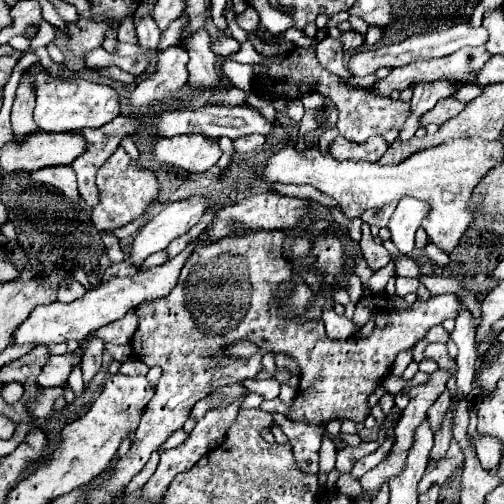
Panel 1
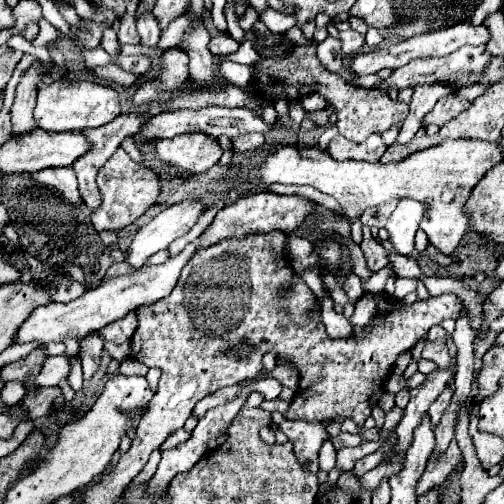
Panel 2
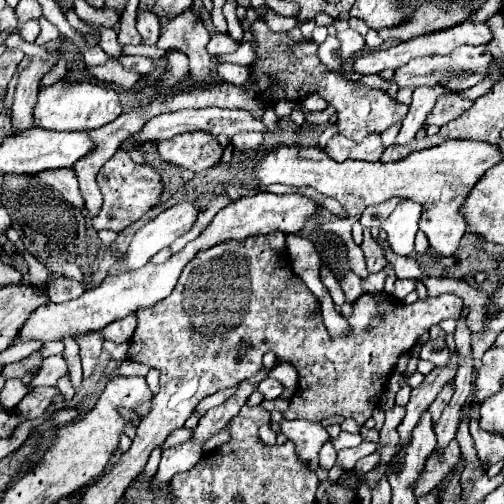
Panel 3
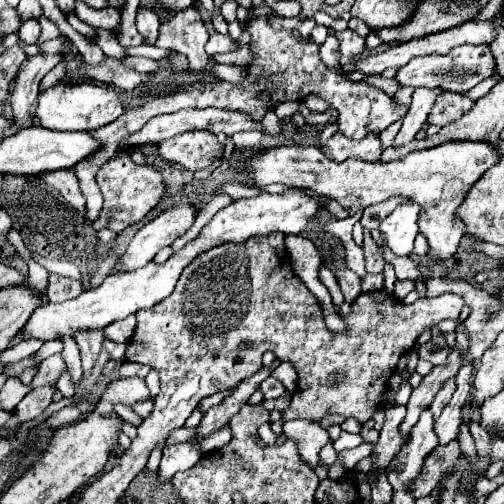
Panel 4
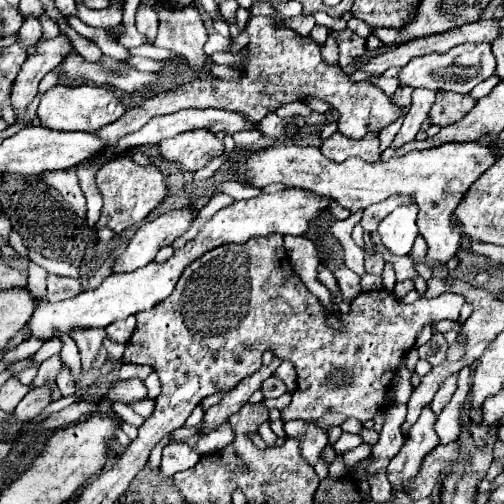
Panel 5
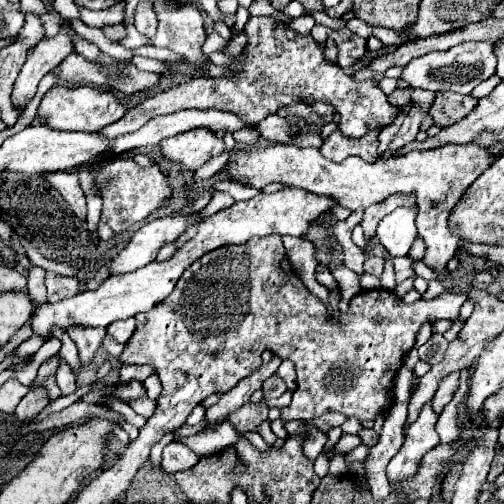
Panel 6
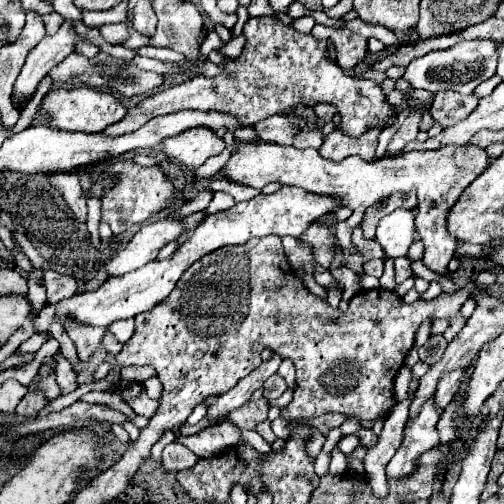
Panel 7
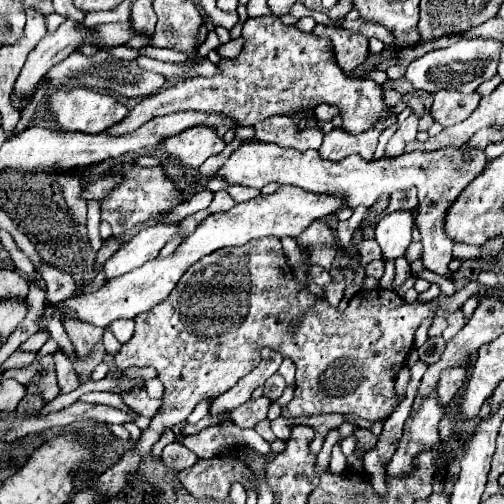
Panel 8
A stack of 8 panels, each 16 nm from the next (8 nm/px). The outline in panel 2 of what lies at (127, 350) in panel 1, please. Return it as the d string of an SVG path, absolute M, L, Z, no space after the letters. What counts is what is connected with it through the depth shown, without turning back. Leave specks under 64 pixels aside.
M104 342L104 349L118 362L126 360L129 357L128 346L121 350L121 345L116 345L112 342Z

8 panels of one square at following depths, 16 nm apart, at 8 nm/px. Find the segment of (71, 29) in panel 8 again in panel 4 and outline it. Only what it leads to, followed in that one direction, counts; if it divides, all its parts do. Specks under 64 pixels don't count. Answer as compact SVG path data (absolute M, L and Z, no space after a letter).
M56 38L56 40L48 40L40 46L46 56L34 56L28 60L28 64L20 70L18 74L18 82L14 88L14 96L12 96L12 112L14 112L14 126L16 128L28 128L34 126L34 120L30 116L30 106L36 102L38 98L38 86L40 80L44 78L44 74L48 74L60 60L60 54L64 52L64 38Z

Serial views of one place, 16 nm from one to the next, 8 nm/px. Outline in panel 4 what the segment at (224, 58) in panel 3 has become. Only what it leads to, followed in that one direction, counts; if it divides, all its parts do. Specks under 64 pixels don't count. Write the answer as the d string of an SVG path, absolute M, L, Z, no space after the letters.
M246 44L233 53L214 54L212 56L214 61L218 64L236 64L246 65L252 59L252 52L249 44Z

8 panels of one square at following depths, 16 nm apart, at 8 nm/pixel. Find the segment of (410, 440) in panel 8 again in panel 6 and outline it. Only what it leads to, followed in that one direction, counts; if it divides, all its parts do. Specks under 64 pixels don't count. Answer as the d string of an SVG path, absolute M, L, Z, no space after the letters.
M426 404L418 416L418 420L404 432L404 444L400 452L388 464L388 480L400 484L400 480L412 478L422 462L422 456L440 444L434 424L438 414Z

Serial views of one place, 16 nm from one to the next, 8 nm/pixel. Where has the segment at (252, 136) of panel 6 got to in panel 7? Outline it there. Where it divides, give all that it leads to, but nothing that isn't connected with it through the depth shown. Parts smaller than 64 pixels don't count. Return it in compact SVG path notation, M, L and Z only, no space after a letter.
M242 127L234 132L234 138L241 144L255 143L258 141L253 127Z

